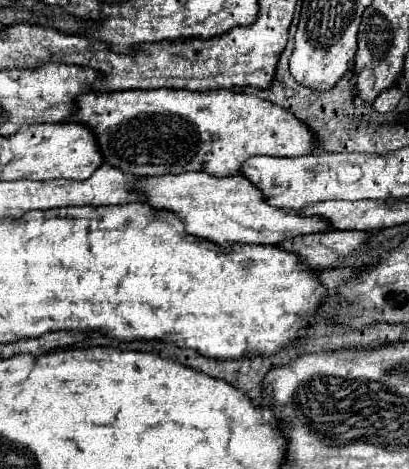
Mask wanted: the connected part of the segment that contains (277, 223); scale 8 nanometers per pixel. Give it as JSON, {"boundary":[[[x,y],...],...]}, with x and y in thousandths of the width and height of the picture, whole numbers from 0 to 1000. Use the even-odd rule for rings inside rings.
{"boundary":[[[450,367],[430,375],[401,371],[357,380],[357,397],[347,401],[357,405],[357,422],[367,422],[362,439],[372,448],[430,452],[460,499],[528,520],[680,520],[694,507],[812,490],[787,465],[738,465],[719,452],[650,435],[641,414],[631,414],[636,405],[592,380],[592,371],[543,380],[499,367]]]}

